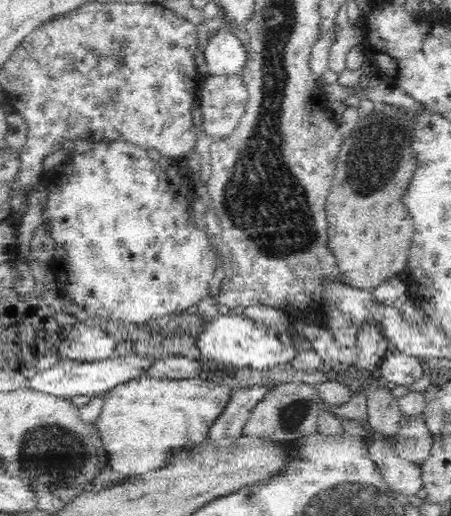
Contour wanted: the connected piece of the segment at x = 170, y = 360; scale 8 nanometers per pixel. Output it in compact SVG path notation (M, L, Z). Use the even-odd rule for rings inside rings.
M165 354L154 367L146 371L148 376L167 379L207 379L204 365L194 359L177 355Z

